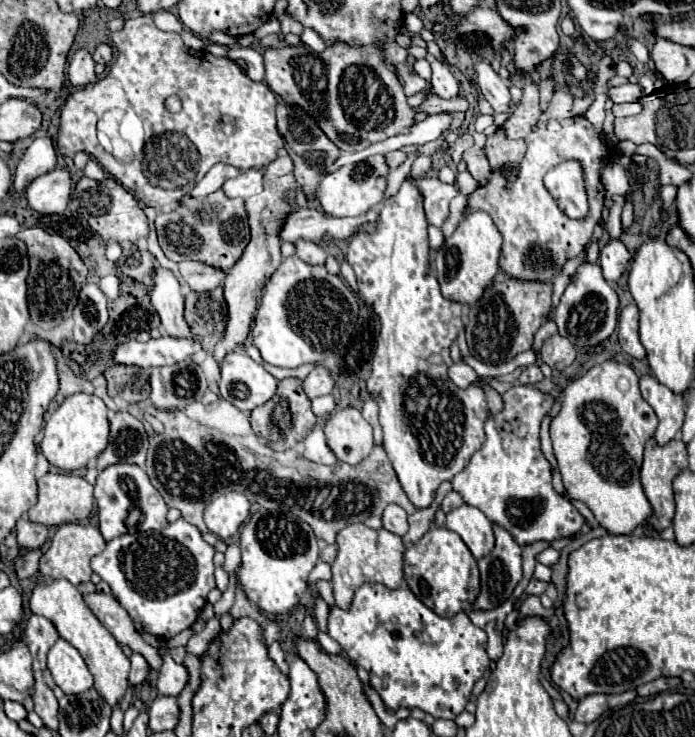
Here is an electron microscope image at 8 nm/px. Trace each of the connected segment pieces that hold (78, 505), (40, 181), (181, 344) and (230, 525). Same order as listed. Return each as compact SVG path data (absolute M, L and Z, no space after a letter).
M49 472L37 480L37 486L39 486L39 500L27 512L29 522L37 522L43 526L61 526L89 518L93 510L93 486L85 478L67 472L57 472L57 474Z
M55 168L35 178L25 190L29 206L41 214L61 214L73 194L71 174L63 168Z
M161 336L161 338L149 340L145 344L137 342L137 340L127 340L115 348L113 362L125 364L125 366L141 366L141 368L169 366L169 364L177 364L177 362L193 356L201 348L203 346L197 338Z
M227 492L205 508L203 518L215 536L229 540L239 532L239 526L247 520L249 508L251 504L241 492Z

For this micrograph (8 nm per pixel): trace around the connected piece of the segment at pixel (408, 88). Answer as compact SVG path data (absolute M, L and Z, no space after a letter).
M395 66L395 70L397 70L397 74L399 74L399 80L401 80L403 90L405 90L407 96L415 96L415 94L419 94L419 92L423 92L423 94L427 94L427 96L433 96L433 88L429 86L427 80L423 80L421 76L413 76L413 74L409 72L409 68L397 68L397 66Z

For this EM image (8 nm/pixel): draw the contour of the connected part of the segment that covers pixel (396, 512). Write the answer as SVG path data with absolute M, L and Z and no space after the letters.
M391 504L389 508L385 508L383 512L383 528L397 534L397 536L403 536L407 530L409 530L409 524L407 524L407 512L397 506L397 504Z

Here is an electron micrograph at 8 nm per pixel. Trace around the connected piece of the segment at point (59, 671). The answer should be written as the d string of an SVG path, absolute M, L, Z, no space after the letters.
M59 638L49 650L47 668L65 694L81 694L93 686L93 676L87 670L81 654L63 638Z

